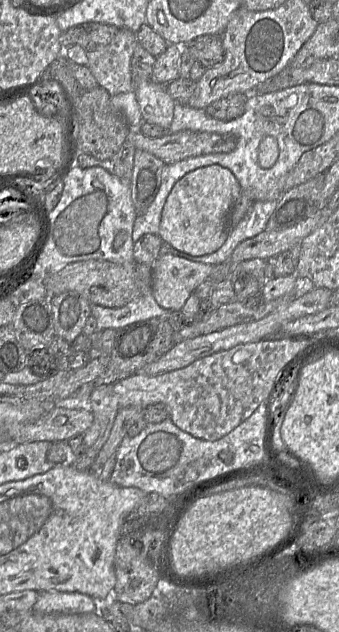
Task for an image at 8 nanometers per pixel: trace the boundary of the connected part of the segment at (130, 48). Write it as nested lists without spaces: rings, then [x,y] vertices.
[[[119,29],[109,44],[87,52],[88,68],[111,97],[134,91],[131,59],[138,44],[135,32]]]

